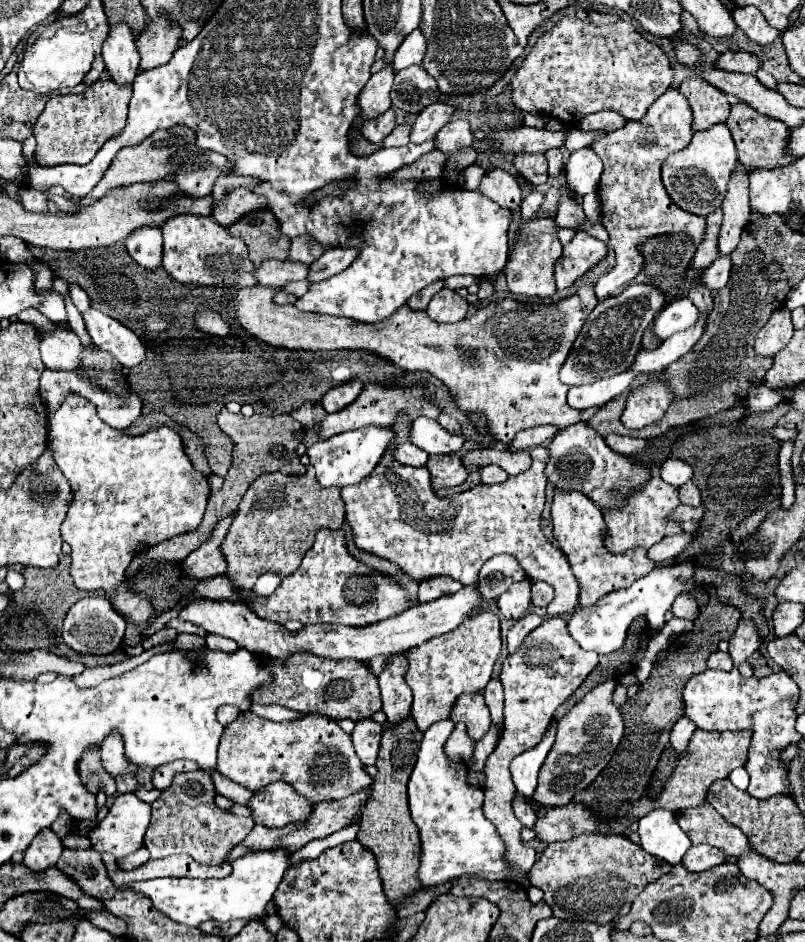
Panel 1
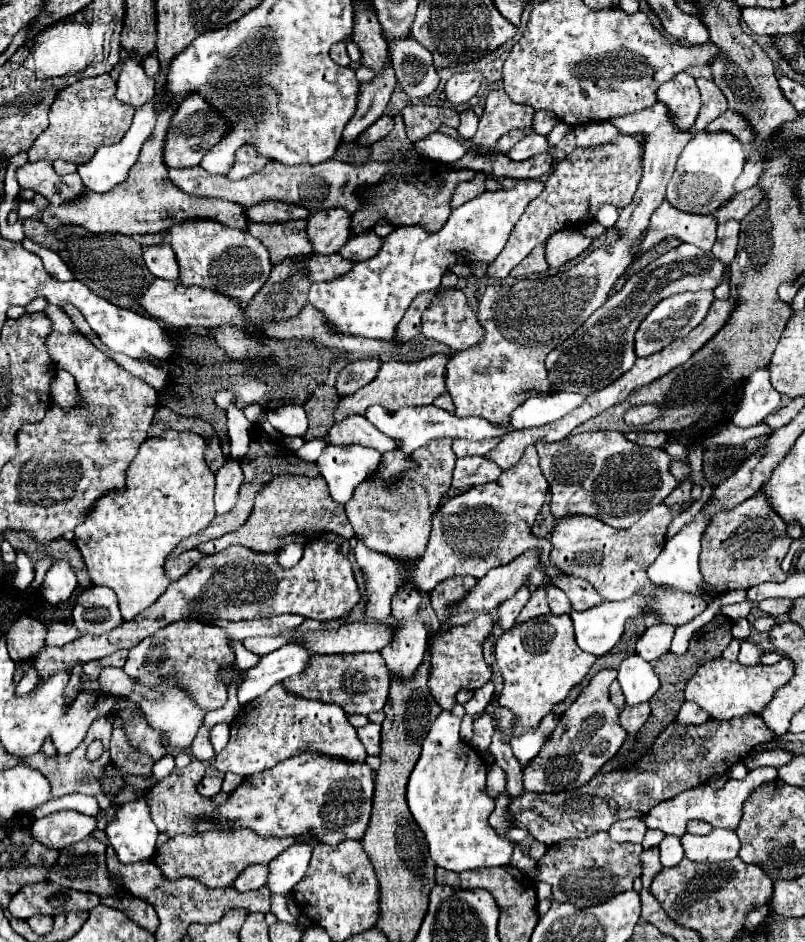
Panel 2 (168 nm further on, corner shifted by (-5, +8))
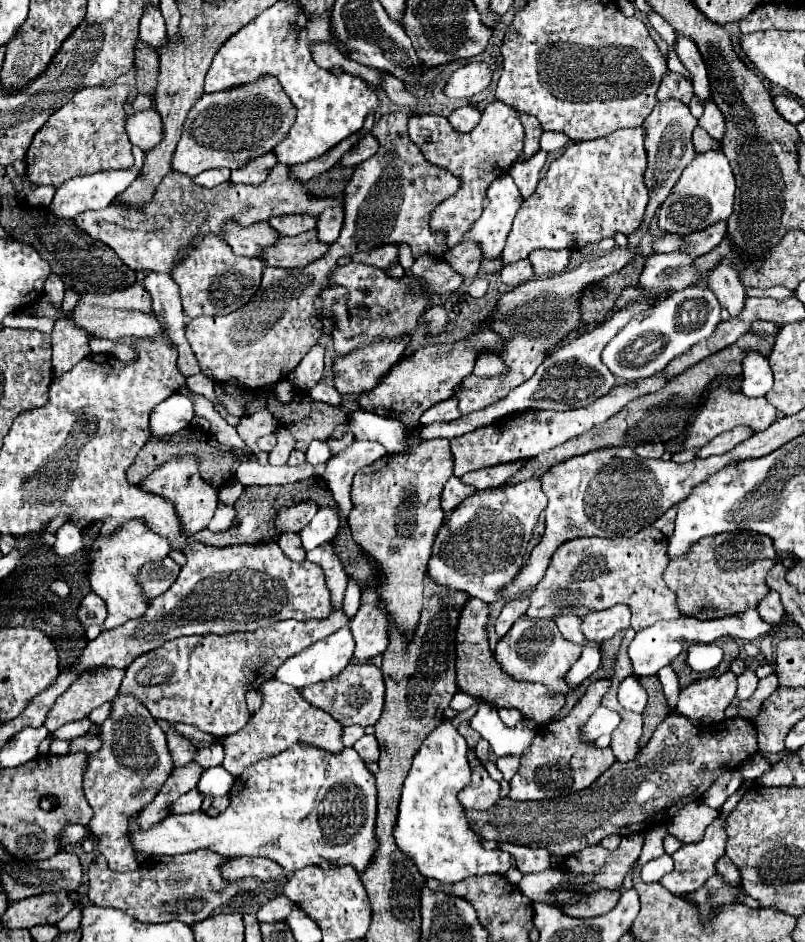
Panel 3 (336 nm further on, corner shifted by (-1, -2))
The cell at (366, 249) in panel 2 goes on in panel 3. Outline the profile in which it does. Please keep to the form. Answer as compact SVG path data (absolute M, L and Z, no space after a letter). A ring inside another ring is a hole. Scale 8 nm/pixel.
M387 244L387 246L375 248L371 252L359 252L359 254L355 254L353 262L377 266L377 268L387 268L387 266L391 266L391 264L395 264L399 260L397 256L399 256L399 246Z

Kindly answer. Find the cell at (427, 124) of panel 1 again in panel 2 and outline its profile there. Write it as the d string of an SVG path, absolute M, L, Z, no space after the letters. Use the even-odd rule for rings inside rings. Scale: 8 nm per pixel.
M463 72L463 74L453 74L447 80L445 86L445 96L447 102L451 102L453 106L459 104L467 104L479 90L483 76L479 72Z

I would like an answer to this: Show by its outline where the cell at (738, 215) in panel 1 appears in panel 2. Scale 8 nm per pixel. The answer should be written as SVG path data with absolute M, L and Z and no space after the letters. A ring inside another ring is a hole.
M727 220L725 224L719 224L717 228L717 242L713 246L713 254L715 258L719 258L721 262L725 262L727 266L731 264L731 260L735 258L735 250L737 250L737 238L739 238L739 222L737 220Z

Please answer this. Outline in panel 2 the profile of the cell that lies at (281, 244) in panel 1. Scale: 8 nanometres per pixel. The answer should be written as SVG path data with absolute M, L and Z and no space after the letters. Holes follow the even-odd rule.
M289 220L285 224L249 224L247 232L263 242L271 254L271 264L275 266L285 258L311 254L305 224L305 220Z

